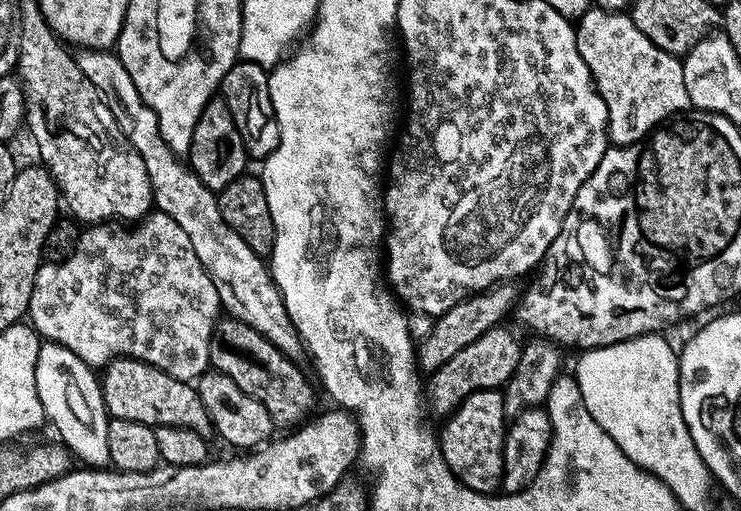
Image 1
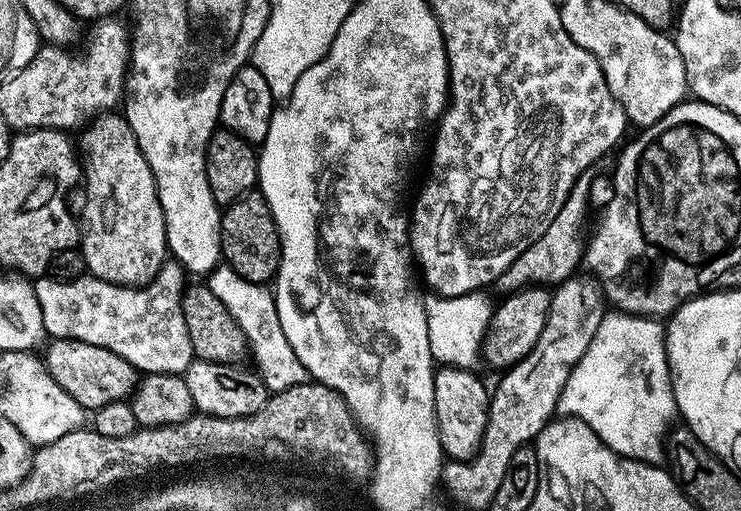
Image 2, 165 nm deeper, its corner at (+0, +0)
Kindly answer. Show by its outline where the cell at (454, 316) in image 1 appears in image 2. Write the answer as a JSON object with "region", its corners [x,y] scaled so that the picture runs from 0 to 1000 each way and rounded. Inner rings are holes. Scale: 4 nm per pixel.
{"region":[[[792,335],[779,348],[769,380],[764,380],[764,395],[758,395],[758,411],[753,411],[748,434],[742,434],[734,456],[727,466],[721,466],[721,474],[710,481],[710,489],[704,489],[704,497],[699,497],[694,513],[688,513],[672,550],[676,573],[698,571],[714,556],[749,560],[779,538],[781,524],[777,523],[784,523],[791,483],[788,436],[794,431],[794,389],[799,384],[799,342],[798,335]]]}

